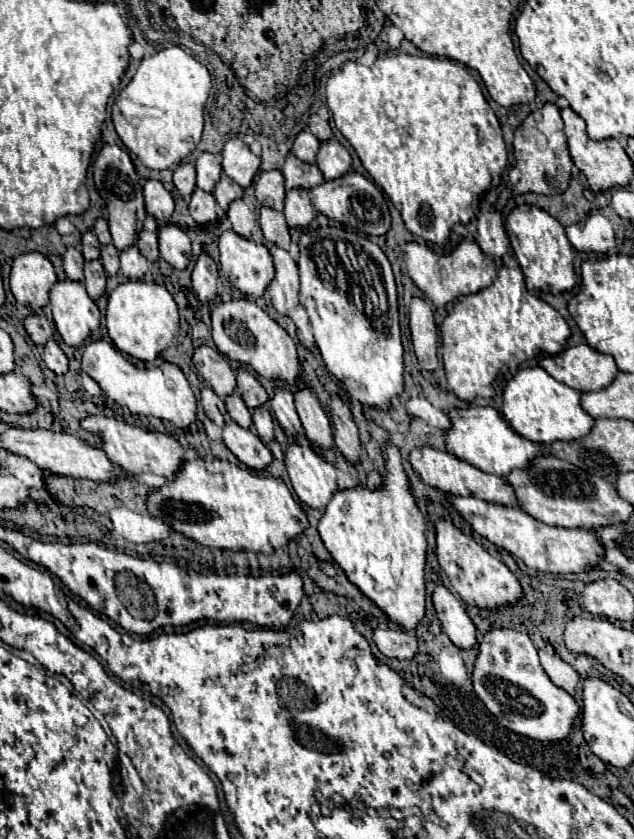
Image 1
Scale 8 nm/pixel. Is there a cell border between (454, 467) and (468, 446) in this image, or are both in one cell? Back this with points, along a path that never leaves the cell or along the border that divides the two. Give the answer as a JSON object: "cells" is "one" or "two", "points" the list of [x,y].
{"cells":"two","points":[[446,450],[455,455],[455,457],[475,465],[481,471],[505,476]]}

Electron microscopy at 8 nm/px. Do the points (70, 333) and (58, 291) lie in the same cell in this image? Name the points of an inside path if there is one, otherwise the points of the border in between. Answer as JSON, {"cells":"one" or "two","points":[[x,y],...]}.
{"cells":"one","points":[[74,309]]}

